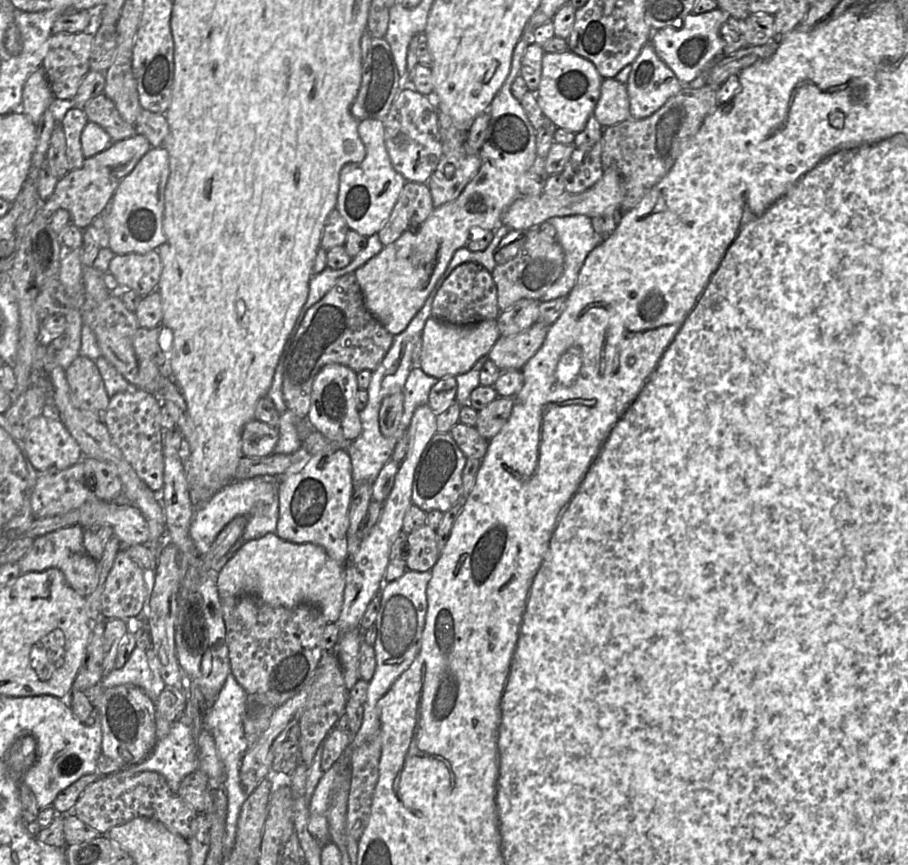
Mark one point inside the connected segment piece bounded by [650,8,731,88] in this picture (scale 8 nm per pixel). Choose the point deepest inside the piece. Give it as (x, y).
(687, 48)

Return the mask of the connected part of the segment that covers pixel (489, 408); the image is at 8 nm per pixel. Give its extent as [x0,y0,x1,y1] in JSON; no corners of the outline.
[476,397,515,441]

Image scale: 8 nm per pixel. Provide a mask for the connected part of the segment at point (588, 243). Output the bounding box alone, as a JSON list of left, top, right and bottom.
[542,216,602,301]

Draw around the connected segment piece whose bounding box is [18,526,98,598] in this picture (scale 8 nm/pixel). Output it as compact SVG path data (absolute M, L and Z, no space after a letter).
M70 526L35 538L31 549L18 561L21 573L59 569L79 595L88 597L97 585L98 561L94 560L84 547L84 532L85 529L81 526Z

